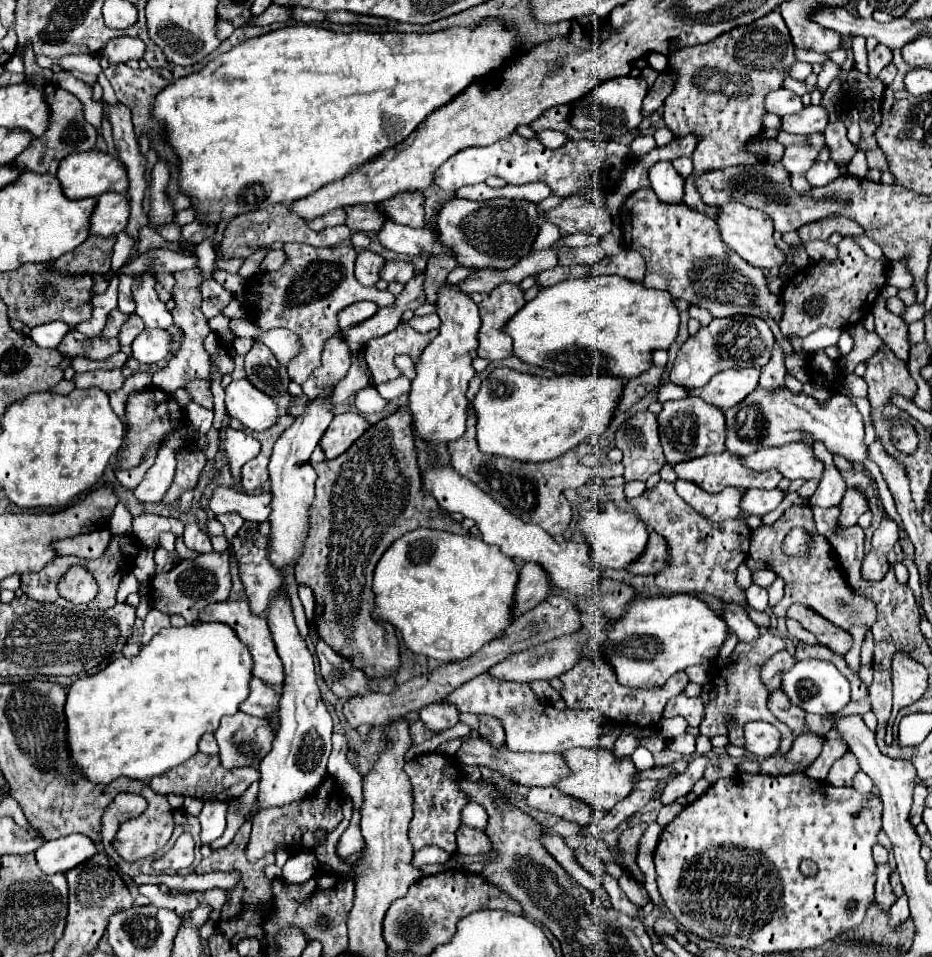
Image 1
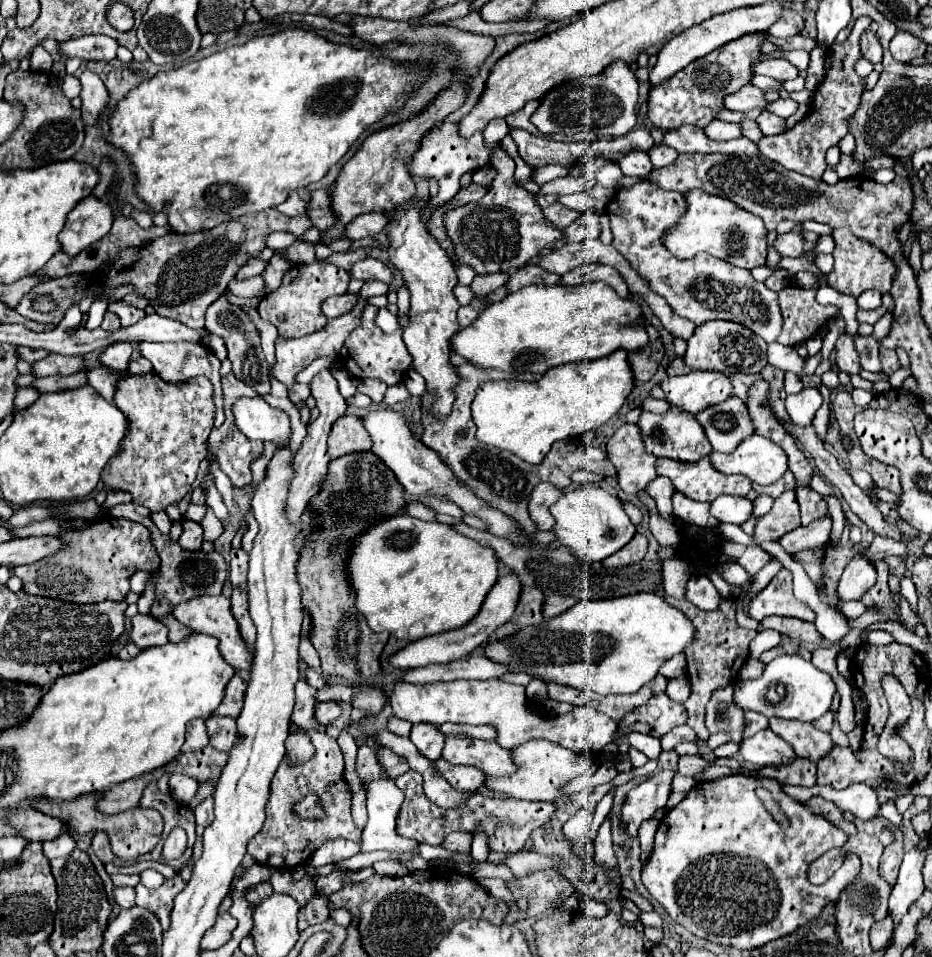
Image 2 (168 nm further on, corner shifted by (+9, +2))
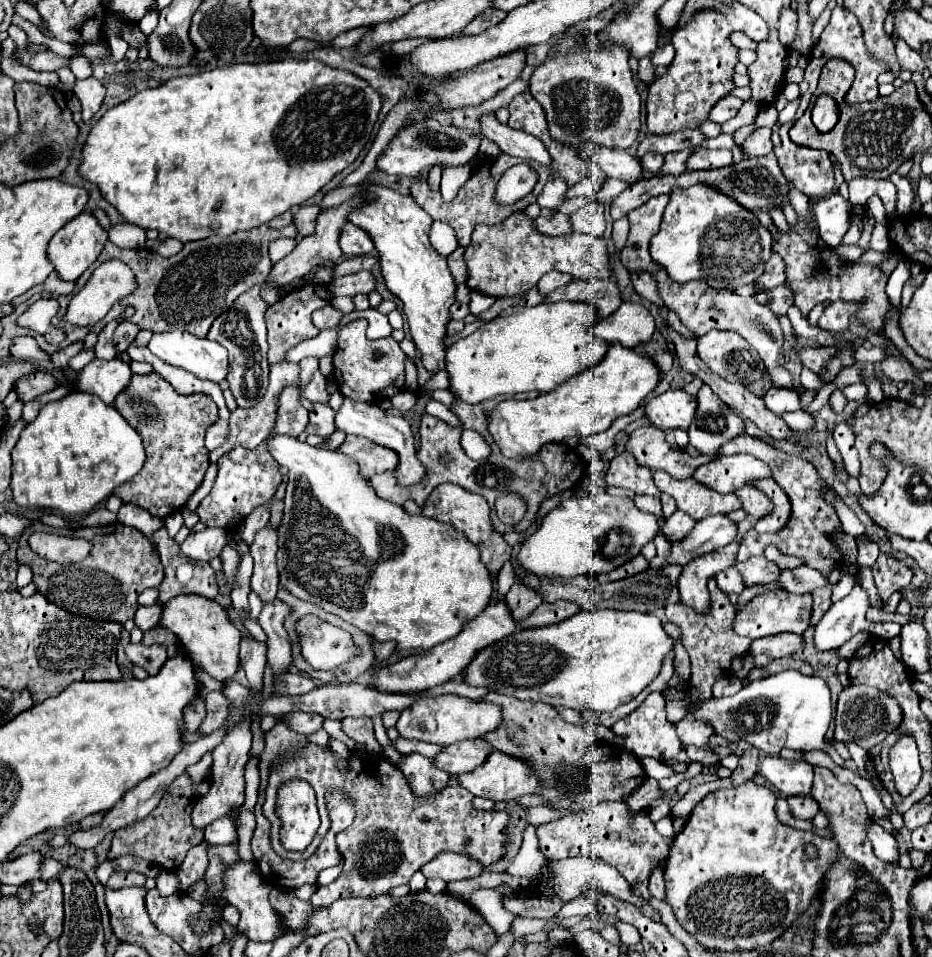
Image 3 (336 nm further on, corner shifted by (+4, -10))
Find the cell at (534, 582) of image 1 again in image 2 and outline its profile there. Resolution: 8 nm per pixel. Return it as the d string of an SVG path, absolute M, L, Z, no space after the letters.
M507 574L507 576L499 578L497 584L489 590L487 600L483 600L483 606L481 606L479 614L469 624L465 624L461 628L455 628L453 632L443 632L443 634L437 634L437 636L425 636L425 640L415 640L413 644L407 644L405 648L401 648L399 652L395 652L389 658L389 664L393 668L407 670L407 668L421 668L421 666L429 666L429 664L445 664L445 662L469 656L479 646L483 646L499 626L509 622L509 618L515 612L515 604L519 600L519 592L521 592L521 582L517 580L517 576Z

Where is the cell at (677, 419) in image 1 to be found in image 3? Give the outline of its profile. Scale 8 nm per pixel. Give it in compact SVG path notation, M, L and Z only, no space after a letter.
M646 424L630 434L626 450L634 454L638 464L650 470L664 470L670 476L682 480L694 474L694 468L706 464L706 456L690 456L682 448L672 448L666 440L666 432Z

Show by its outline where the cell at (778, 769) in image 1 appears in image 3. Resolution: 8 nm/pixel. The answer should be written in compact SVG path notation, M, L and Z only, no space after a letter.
M812 794L788 796L788 804L790 804L790 810L796 818L814 818L816 812L820 810L820 806Z

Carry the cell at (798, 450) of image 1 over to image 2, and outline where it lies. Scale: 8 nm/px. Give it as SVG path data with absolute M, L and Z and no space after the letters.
M747 436L731 454L711 452L713 468L723 474L743 474L755 484L771 484L787 472L787 456L763 436Z

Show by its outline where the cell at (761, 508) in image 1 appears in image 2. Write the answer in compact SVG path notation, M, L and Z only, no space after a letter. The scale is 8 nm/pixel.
M719 496L711 502L711 516L717 522L729 522L729 524L743 524L753 510L753 502L741 496Z

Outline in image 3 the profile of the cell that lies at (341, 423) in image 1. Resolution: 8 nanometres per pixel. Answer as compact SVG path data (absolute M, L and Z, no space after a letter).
M346 436L338 450L358 464L360 474L366 476L366 480L370 480L374 474L394 470L398 464L394 452L378 444L370 444L370 440L362 440L360 436Z

